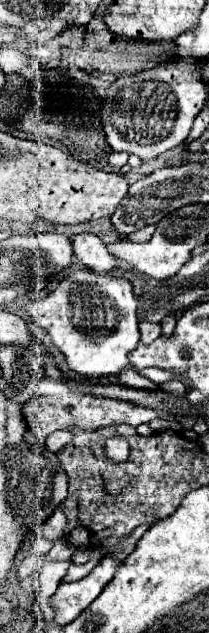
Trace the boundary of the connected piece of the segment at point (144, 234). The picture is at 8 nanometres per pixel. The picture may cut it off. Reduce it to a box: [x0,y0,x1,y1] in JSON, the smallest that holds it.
[128,224,156,243]

